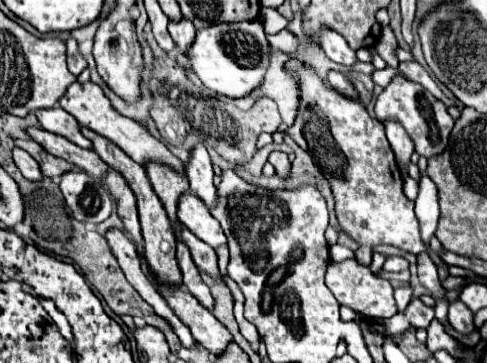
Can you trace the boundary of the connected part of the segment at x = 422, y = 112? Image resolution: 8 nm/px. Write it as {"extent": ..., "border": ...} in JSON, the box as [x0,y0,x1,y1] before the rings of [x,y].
{"extent":[376,78,454,156],"border":[[[394,78],[384,92],[376,98],[376,116],[378,120],[386,120],[386,118],[398,118],[400,124],[406,128],[406,132],[410,134],[410,138],[416,144],[416,152],[420,156],[436,156],[440,154],[446,144],[448,144],[448,136],[450,130],[454,126],[454,118],[448,114],[444,102],[440,102],[438,98],[434,98],[424,86],[420,86],[418,82],[410,82],[404,78]]]}

